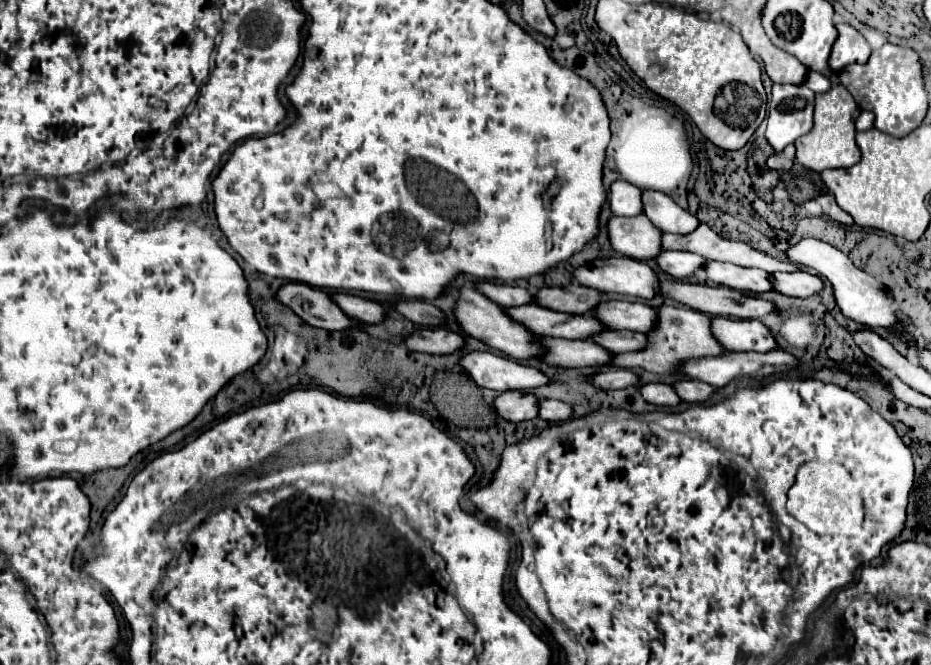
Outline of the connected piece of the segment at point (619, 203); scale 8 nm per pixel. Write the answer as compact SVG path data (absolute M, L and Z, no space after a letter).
M613 181L609 191L609 207L613 215L633 217L641 213L641 191L627 181Z

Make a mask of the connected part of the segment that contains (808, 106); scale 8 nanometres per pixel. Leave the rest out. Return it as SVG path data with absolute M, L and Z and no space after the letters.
M773 85L765 137L775 151L795 143L813 125L815 93L801 85Z

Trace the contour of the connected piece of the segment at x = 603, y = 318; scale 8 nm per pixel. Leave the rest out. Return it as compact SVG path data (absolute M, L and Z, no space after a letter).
M601 301L591 315L605 327L605 329L629 329L637 333L647 333L657 323L657 313L645 303L631 303L631 301Z

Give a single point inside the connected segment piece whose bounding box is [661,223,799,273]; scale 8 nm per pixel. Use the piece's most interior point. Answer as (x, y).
(704, 241)

